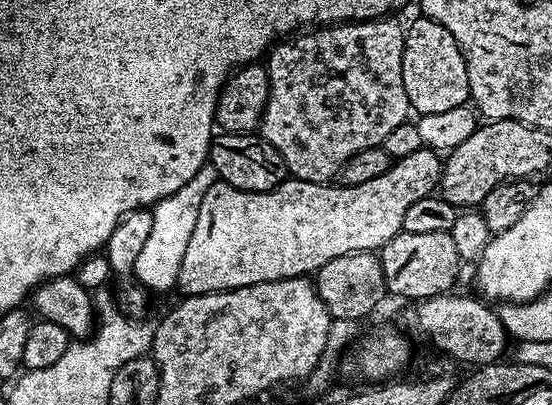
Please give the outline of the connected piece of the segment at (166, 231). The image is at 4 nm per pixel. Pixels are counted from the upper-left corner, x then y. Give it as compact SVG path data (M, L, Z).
M211 162L204 163L193 179L180 187L152 209L152 225L143 238L142 247L134 267L135 280L147 290L168 291L177 286L184 253L198 220L203 196L219 180Z

